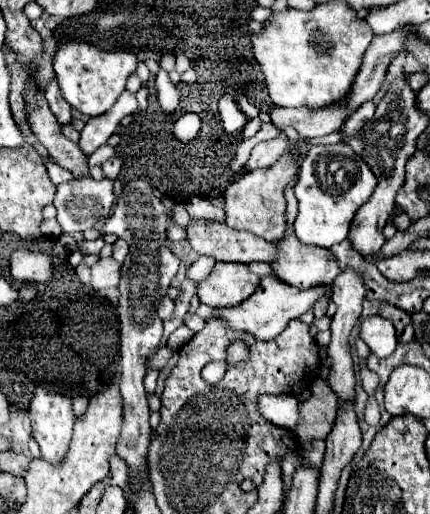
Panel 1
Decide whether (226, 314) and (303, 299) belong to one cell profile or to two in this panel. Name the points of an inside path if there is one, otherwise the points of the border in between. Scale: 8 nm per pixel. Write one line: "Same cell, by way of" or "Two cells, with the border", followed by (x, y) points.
Same cell, by way of (232, 315)

